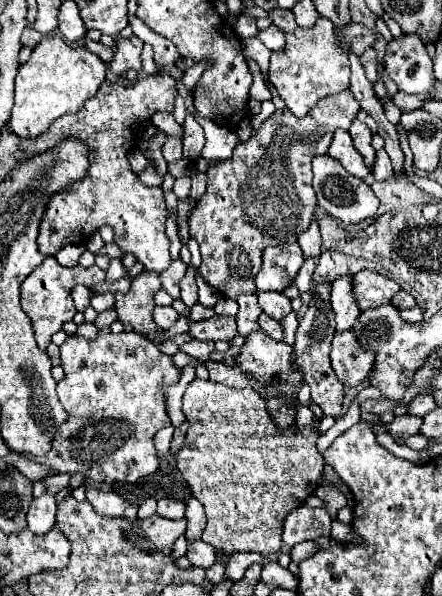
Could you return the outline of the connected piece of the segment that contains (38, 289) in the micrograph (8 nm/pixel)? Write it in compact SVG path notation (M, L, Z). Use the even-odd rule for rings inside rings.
M48 257L42 265L38 265L30 277L26 277L26 281L22 283L21 291L21 307L26 311L26 315L32 319L32 327L34 327L34 335L36 341L40 345L40 349L46 349L50 343L50 337L62 329L64 321L72 321L76 307L74 301L70 297L70 289L78 283L102 283L106 279L106 273L92 265L88 269L76 265L76 267L62 267L54 257Z

